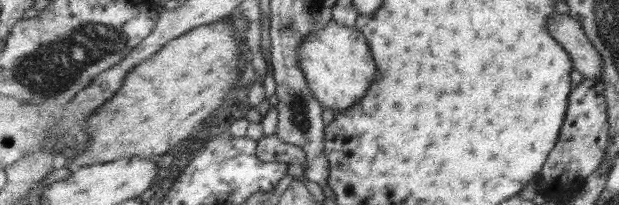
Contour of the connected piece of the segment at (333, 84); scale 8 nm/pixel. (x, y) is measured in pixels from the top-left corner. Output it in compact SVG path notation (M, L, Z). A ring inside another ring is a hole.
M332 19L324 29L312 33L300 47L300 66L320 103L332 111L344 113L360 103L376 81L376 61L366 36L355 27L342 27Z

